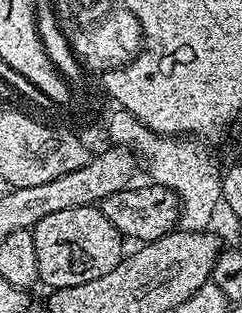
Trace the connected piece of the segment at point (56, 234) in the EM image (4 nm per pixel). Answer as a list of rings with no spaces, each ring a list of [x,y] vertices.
[[[98,205],[72,207],[68,211],[44,215],[44,219],[34,225],[32,232],[36,243],[38,279],[51,290],[91,282],[112,271],[124,256],[122,234],[116,231],[116,227],[112,227]]]

